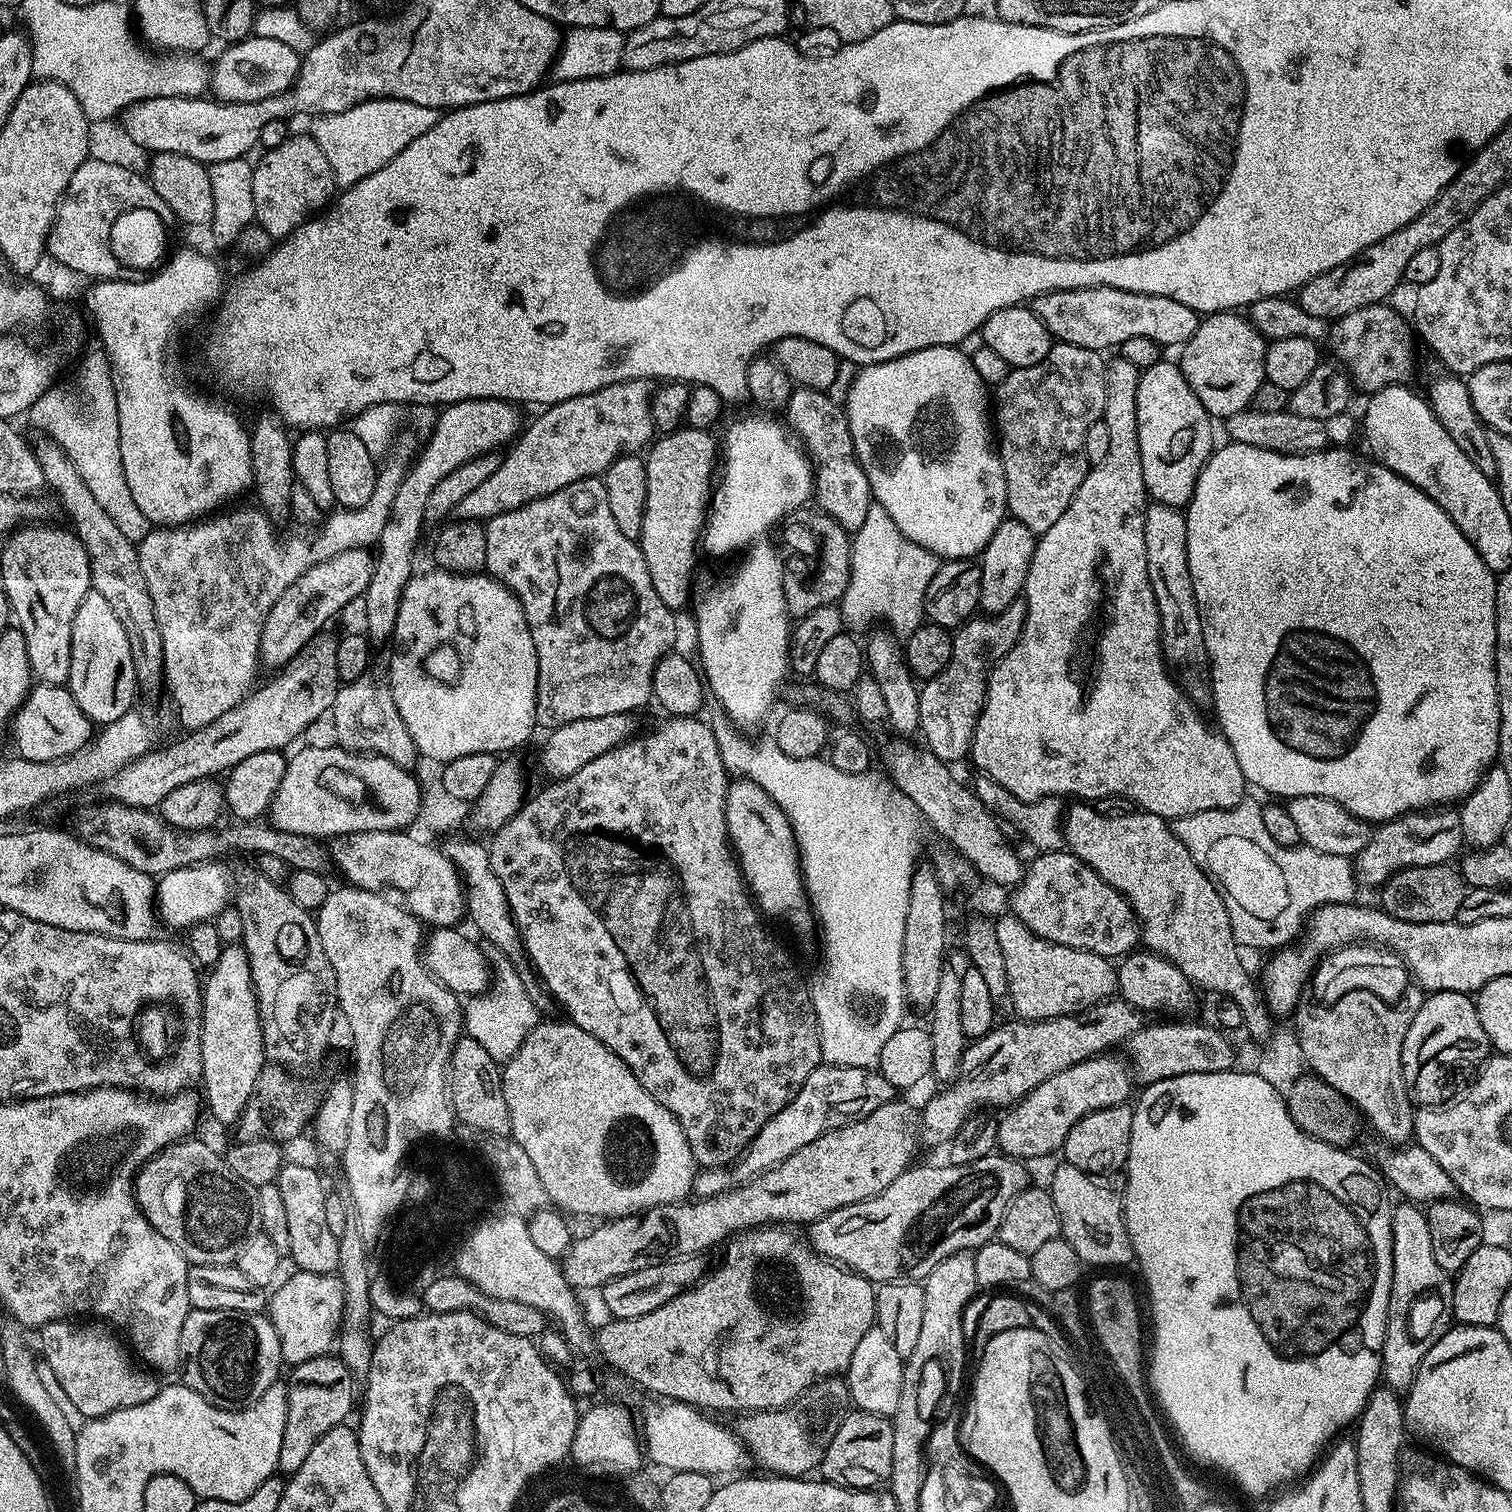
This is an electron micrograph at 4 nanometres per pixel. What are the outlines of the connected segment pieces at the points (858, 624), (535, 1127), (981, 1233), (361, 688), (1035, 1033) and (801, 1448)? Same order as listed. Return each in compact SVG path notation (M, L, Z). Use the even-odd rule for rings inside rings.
M875 502L869 506L866 522L854 533L851 542L852 573L844 597L838 602L845 625L849 629L864 628L871 620L885 620L897 637L907 638L925 619L926 590L941 561L918 546L918 542L910 542L910 538L894 526L894 518Z
M537 1023L532 1033L522 1042L520 1049L506 1061L502 1068L506 1110L510 1110L511 1138L516 1140L523 1150L526 1150L526 1155L531 1159L531 1164L538 1170L538 1176L549 1201L565 1213L573 1212L576 1216L600 1216L596 1218L627 1216L662 1204L679 1204L687 1201L693 1191L698 1165L694 1154L690 1150L690 1142L686 1142L686 1134L674 1118L674 1114L670 1114L670 1110L666 1110L666 1106L662 1106L662 1102L654 1099L644 1089L642 1082L638 1082L636 1075L628 1069L626 1062L622 1062L622 1058L618 1058L618 1054L610 1051L605 1044L598 1042L598 1038L594 1038L594 1034L586 1034L586 1030L582 1030L574 1023L563 1023Z
M1003 1154L978 1158L978 1162L970 1162L968 1165L948 1162L944 1166L945 1168L909 1167L897 1180L890 1182L890 1186L886 1186L888 1192L882 1190L882 1194L874 1198L842 1206L826 1214L821 1220L813 1220L806 1232L808 1243L820 1256L867 1276L877 1285L894 1282L892 1276L897 1276L899 1280L923 1281L924 1277L932 1273L934 1266L938 1266L938 1262L956 1252L975 1250L993 1239L1002 1222L1002 1214L1006 1214L1006 1206L1010 1206L1013 1198L1030 1184L1024 1173L1025 1165L1019 1159ZM920 1216L924 1216L924 1236L928 1236L928 1228L932 1228L932 1236L936 1236L936 1252L932 1252L932 1248L924 1248L924 1260L916 1256L916 1228L920 1229Z
M365 674L341 683L334 698L331 720L336 731L335 743L346 751L390 758L390 762L398 762L398 766L407 769L415 765L418 753L414 738L410 738L410 730L406 730L406 722L402 722L402 714L398 714L398 706L394 706L392 685L387 679L375 680L372 674Z
M1109 998L1103 1000L1102 1003L1096 1004L1093 1008L1087 1008L1084 1012L1078 1012L1074 1016L1055 1016L1052 1020L1033 1020L1031 1022L1016 1022L1013 1028L1000 1028L1001 1026L993 1027L992 1031L987 1032L985 1036L973 1039L968 1047L964 1049L964 1057L960 1063L960 1074L952 1081L951 1084L941 1087L940 1093L929 1102L925 1108L920 1112L920 1126L922 1129L922 1140L927 1144L941 1144L947 1145L953 1136L958 1134L960 1127L968 1121L969 1116L977 1111L978 1106L988 1106L984 1104L1004 1104L1003 1106L1012 1106L1017 1102L1023 1100L1024 1095L1028 1092L1033 1092L1039 1084L1046 1082L1046 1078L1050 1078L1054 1074L1058 1074L1062 1070L1066 1070L1070 1066L1074 1066L1083 1060L1089 1060L1092 1056L1098 1056L1107 1053L1114 1044L1126 1042L1133 1032L1137 1032L1142 1027L1142 1020L1140 1020L1141 1013L1137 1009L1131 1008L1125 1000L1119 998Z
M825 1378L785 1408L773 1412L750 1412L739 1417L734 1431L753 1461L761 1464L763 1471L778 1476L804 1478L819 1469L826 1454L826 1446L834 1438L838 1426L850 1411L848 1386L843 1379Z

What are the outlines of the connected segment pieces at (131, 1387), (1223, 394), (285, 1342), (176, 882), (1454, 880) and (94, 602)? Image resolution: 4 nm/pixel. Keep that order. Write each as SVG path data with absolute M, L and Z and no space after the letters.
M55 1320L39 1329L38 1336L44 1360L52 1371L51 1379L66 1390L70 1402L74 1402L86 1418L105 1416L126 1406L150 1402L158 1391L157 1377L141 1367L122 1343L121 1337L103 1323Z
M1236 310L1205 315L1201 319L1198 330L1194 330L1194 338L1185 342L1181 351L1184 353L1178 357L1182 374L1186 378L1186 382L1190 382L1190 390L1194 390L1194 394L1198 394L1198 402L1202 402L1208 415L1213 418L1219 418L1219 416L1227 418L1243 412L1251 405L1258 386L1265 383L1264 363L1269 341L1265 340L1262 333L1252 325L1251 319L1247 315L1240 315L1244 314Z
M293 1271L293 1275L288 1277L269 1297L266 1312L271 1324L278 1334L280 1349L283 1354L283 1361L290 1366L309 1361L310 1358L325 1356L331 1351L331 1344L335 1343L338 1327L343 1319L345 1290L344 1284L339 1275L335 1273L314 1274L313 1271Z
M220 862L192 864L174 869L159 877L156 884L156 907L158 916L172 928L188 930L193 924L215 921L221 911L229 907L234 896L234 880Z
M1451 863L1438 866L1414 866L1396 872L1379 889L1379 907L1394 918L1402 918L1402 922L1425 924L1426 922L1455 921L1458 906L1462 906L1462 898L1466 891L1464 877Z
M94 591L86 594L82 606L78 606L78 610L74 614L70 678L66 687L71 692L74 702L78 702L82 714L86 714L96 726L114 722L126 715L127 712L133 711L132 699L138 696L134 658L130 654L130 638L126 638L126 630L122 626L122 622L118 622L118 617L114 615L114 609L106 603L106 598L102 598L102 594Z

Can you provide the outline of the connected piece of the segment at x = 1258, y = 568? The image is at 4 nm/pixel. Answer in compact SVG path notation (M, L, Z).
M1225 443L1225 448L1217 447L1210 459L1200 471L1198 482L1194 486L1192 500L1186 506L1186 554L1190 562L1190 578L1194 598L1198 602L1200 621L1204 627L1204 645L1208 651L1206 663L1212 667L1212 680L1210 679L1210 704L1216 707L1216 720L1219 731L1230 742L1234 750L1234 758L1238 758L1238 766L1242 766L1242 774L1249 785L1252 784L1262 791L1268 792L1271 788L1296 788L1292 789L1297 796L1325 796L1338 802L1350 814L1359 820L1369 822L1387 822L1404 816L1407 812L1431 810L1437 806L1452 806L1462 802L1478 786L1484 773L1497 763L1500 755L1500 703L1498 702L1498 686L1496 685L1496 585L1497 573L1491 572L1482 562L1478 550L1454 526L1454 518L1434 502L1418 486L1406 482L1394 470L1390 470L1375 458L1367 455L1359 456L1348 446L1329 446L1317 452L1306 454L1282 454L1274 450L1262 450L1258 446L1245 444Z

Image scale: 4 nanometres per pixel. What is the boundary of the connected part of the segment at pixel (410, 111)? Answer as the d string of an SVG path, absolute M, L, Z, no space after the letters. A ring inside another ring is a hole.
M367 100L350 110L321 114L311 121L311 136L322 146L322 154L334 170L334 178L341 189L362 182L374 170L382 170L390 158L402 154L414 138L422 138L430 126L440 121L441 113L430 106L418 106L405 100Z

